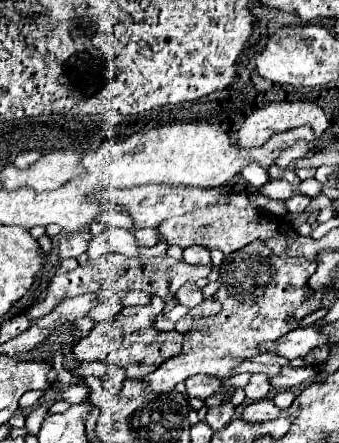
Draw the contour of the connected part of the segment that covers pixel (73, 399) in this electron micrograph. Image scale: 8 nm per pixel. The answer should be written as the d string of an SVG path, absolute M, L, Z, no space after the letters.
M80 380L78 384L70 386L66 392L62 392L62 394L58 396L58 400L56 400L54 406L48 410L48 414L64 412L64 410L68 410L68 406L78 404L78 402L84 402L88 396L90 396L90 388L88 388L88 384L86 384L84 380Z

